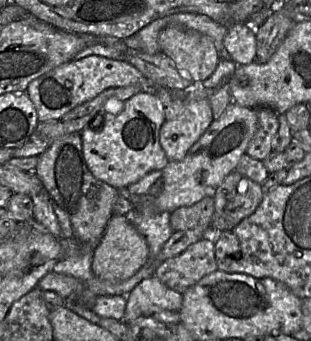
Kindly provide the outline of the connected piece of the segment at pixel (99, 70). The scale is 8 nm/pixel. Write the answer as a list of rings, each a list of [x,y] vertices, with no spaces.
[[[92,55],[82,59],[71,60],[48,71],[39,78],[31,81],[25,93],[28,95],[28,97],[34,104],[39,122],[43,123],[62,117],[78,105],[81,105],[86,101],[95,98],[107,89],[130,85],[138,86],[141,91],[153,91],[154,93],[159,88],[166,88],[163,86],[157,86],[152,83],[136,67],[126,62],[125,60],[111,59],[102,56]]]

